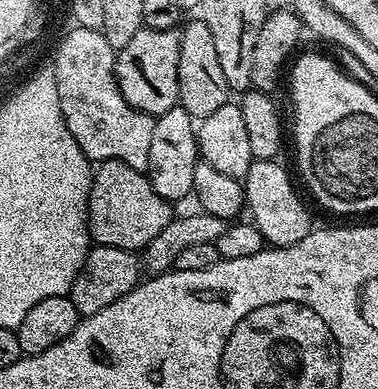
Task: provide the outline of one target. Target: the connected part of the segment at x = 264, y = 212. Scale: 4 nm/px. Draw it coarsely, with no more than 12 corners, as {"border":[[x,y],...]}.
{"border":[[275,159],[241,181],[250,222],[272,247],[297,245],[311,215]]}

